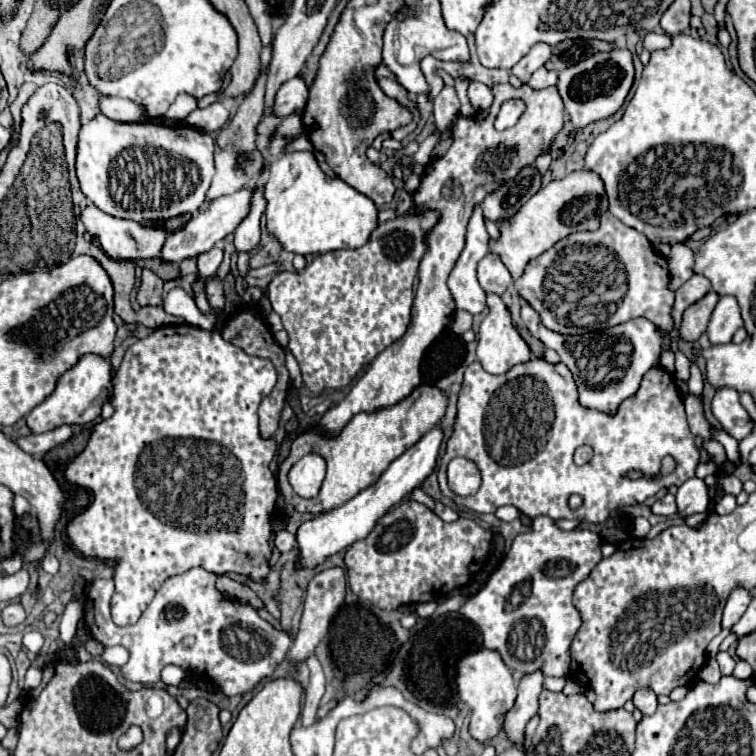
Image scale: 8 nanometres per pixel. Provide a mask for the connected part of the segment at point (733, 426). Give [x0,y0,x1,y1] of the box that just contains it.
[711,387,755,441]

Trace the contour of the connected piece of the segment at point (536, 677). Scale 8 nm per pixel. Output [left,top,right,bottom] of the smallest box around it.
[503,671,543,743]

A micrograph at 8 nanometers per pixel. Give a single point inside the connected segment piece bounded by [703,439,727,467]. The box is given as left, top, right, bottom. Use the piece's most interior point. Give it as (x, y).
(715, 451)

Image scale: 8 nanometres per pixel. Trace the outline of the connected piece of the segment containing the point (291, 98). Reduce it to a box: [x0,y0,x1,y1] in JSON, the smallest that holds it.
[275,77,309,115]

